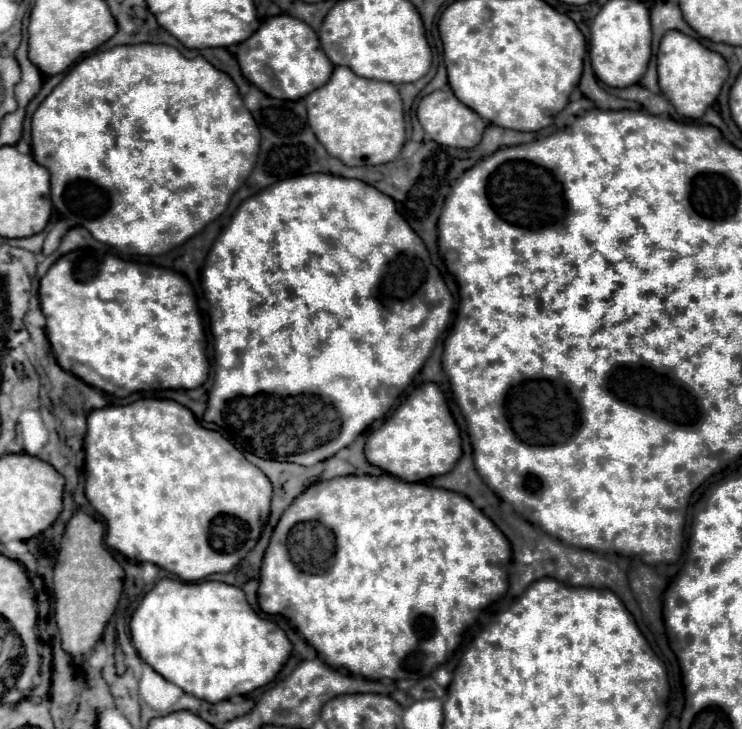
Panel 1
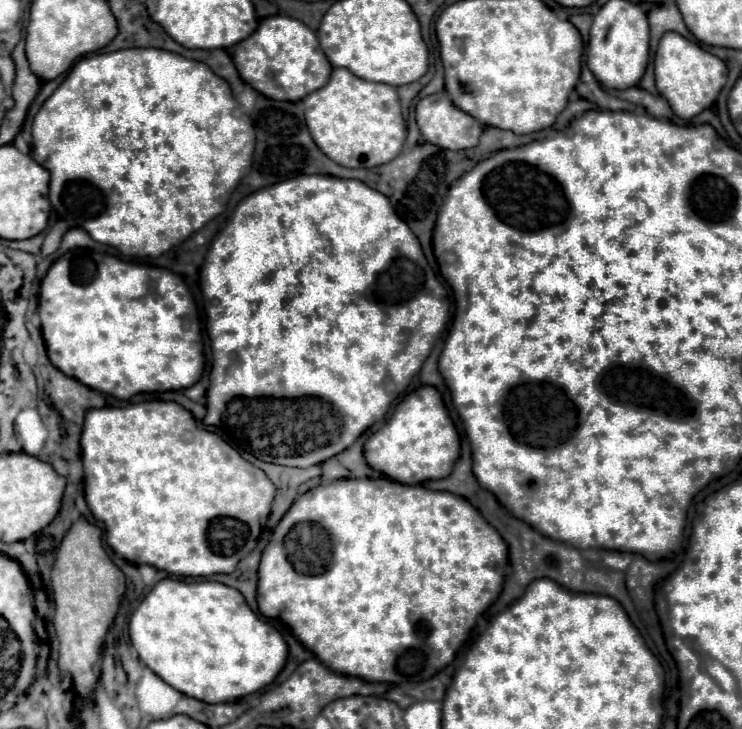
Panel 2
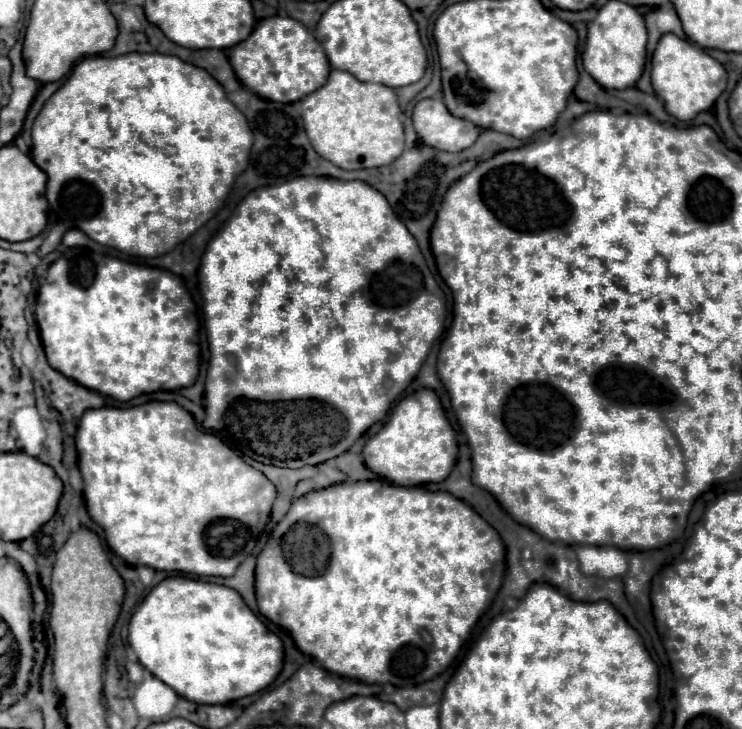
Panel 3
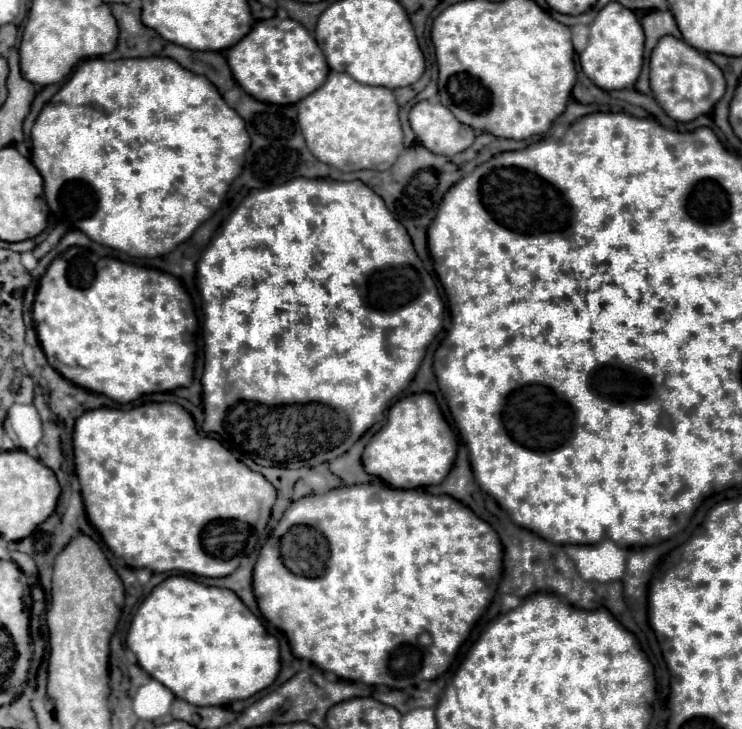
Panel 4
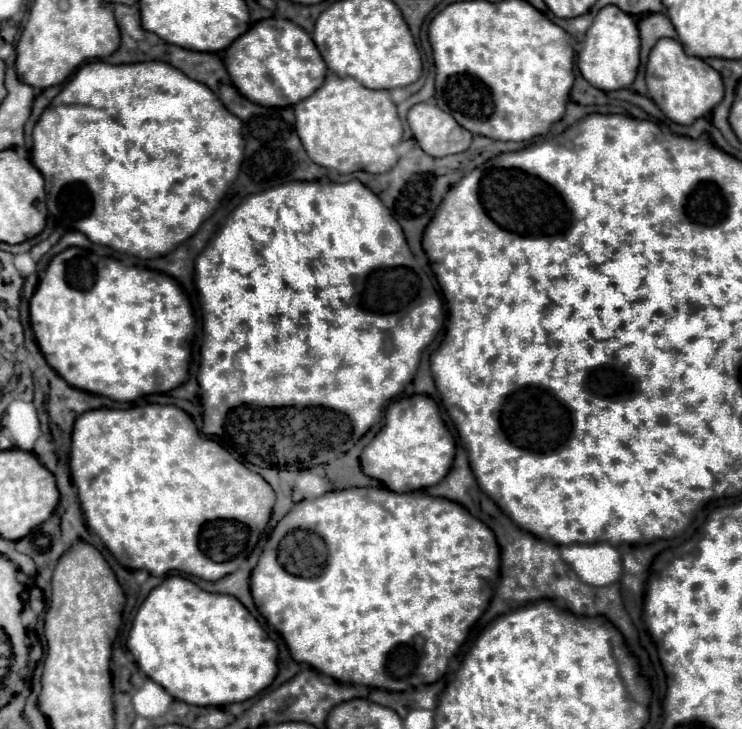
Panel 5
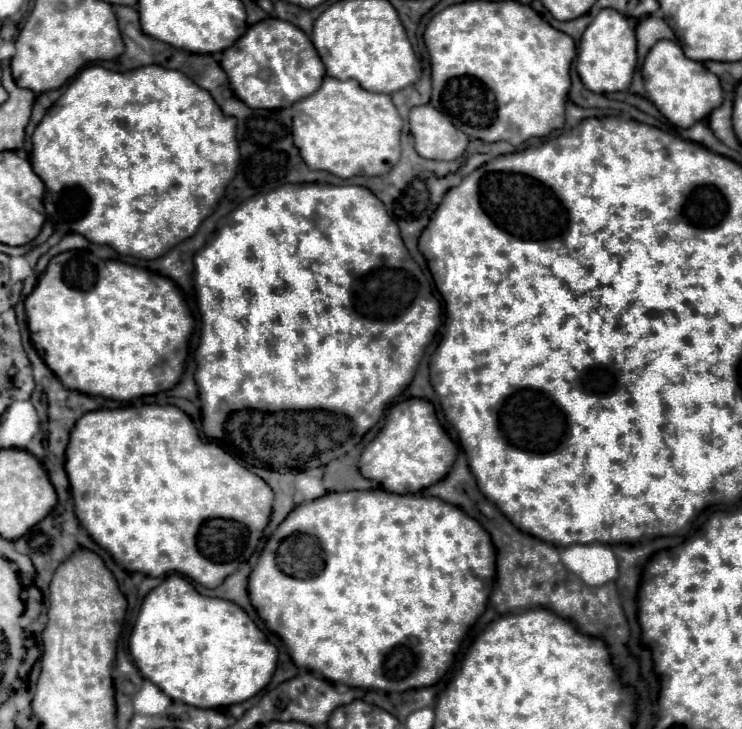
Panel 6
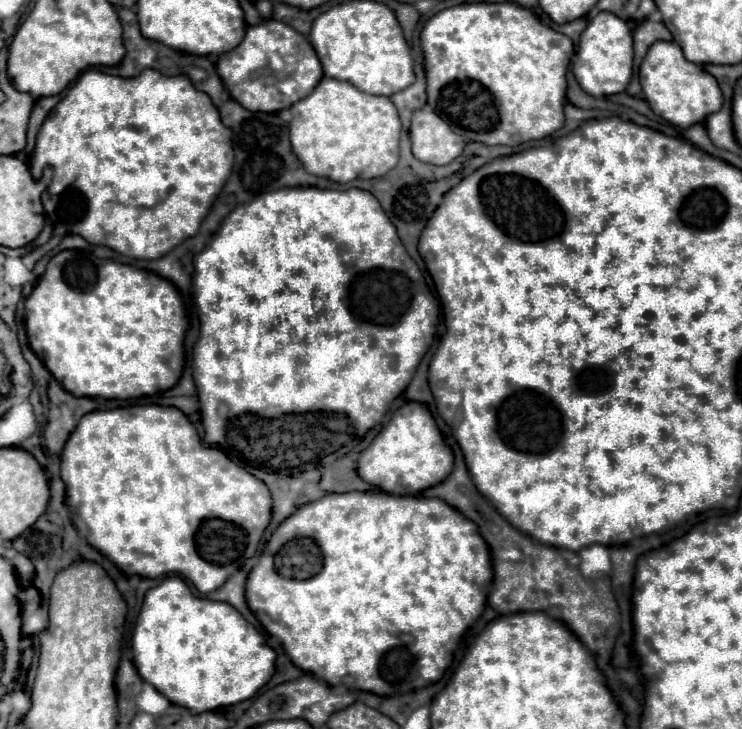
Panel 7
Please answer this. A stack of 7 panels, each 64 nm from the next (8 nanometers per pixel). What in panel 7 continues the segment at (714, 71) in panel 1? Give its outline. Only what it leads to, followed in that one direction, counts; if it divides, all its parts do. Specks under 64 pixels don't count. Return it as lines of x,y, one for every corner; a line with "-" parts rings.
660,40
652,44
644,58
644,64
640,64
640,84
650,108
680,128
690,128
692,124
706,120
708,114
718,112
722,106
722,92
716,78
708,74
700,64
688,62
676,42

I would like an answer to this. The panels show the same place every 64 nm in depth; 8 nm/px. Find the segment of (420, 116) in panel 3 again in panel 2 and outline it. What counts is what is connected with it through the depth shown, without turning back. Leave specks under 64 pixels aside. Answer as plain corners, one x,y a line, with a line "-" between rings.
436,92
436,94
424,96
416,106
416,122
418,122
420,132
426,142
436,144
440,148
448,148
448,150
474,148
478,144
482,130
484,130
484,126
476,118
472,118
470,114
456,108
446,92

